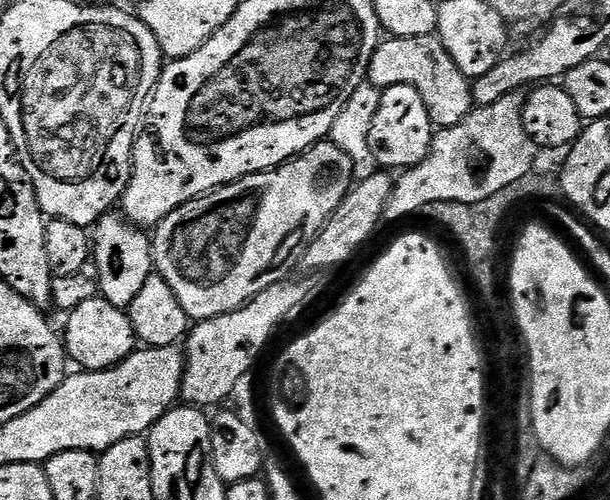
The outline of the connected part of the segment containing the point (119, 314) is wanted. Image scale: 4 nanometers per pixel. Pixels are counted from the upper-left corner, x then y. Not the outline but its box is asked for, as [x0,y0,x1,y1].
[63,297,139,371]

